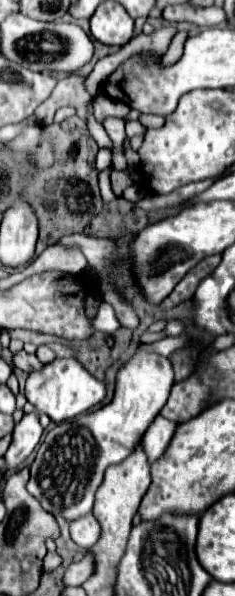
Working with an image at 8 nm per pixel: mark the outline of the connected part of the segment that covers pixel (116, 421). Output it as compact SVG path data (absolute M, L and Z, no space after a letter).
M136 352L134 358L120 368L116 392L110 404L96 412L76 416L56 424L40 444L30 468L28 492L38 498L42 508L56 518L74 522L92 512L94 492L102 484L110 464L124 462L140 444L158 412L168 400L174 384L174 372L168 358L152 352Z

